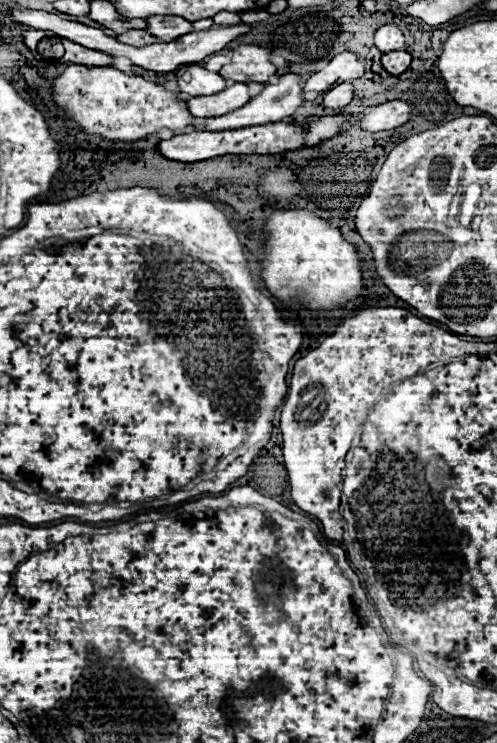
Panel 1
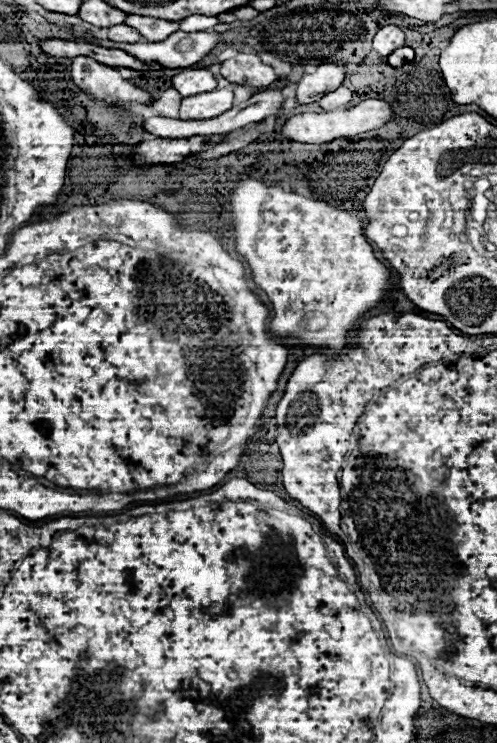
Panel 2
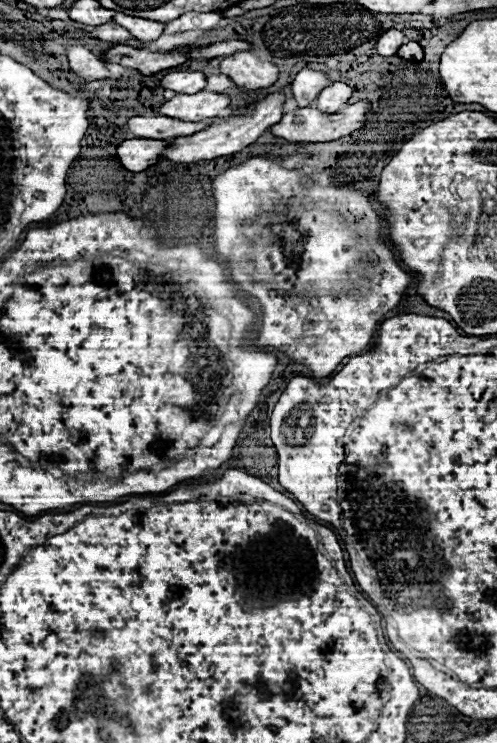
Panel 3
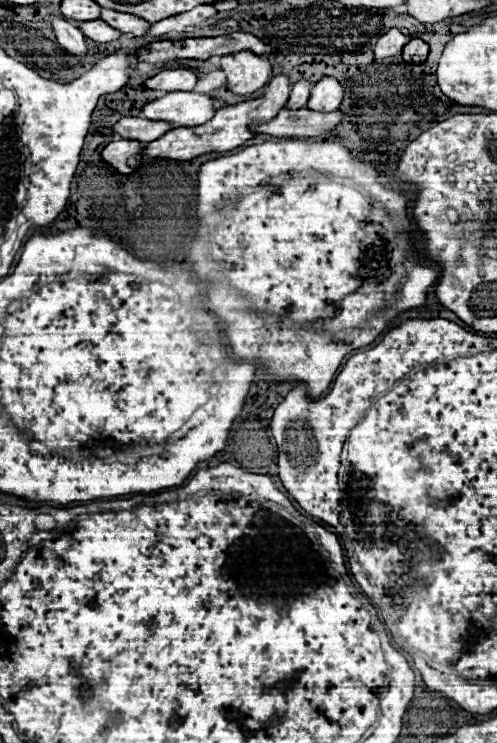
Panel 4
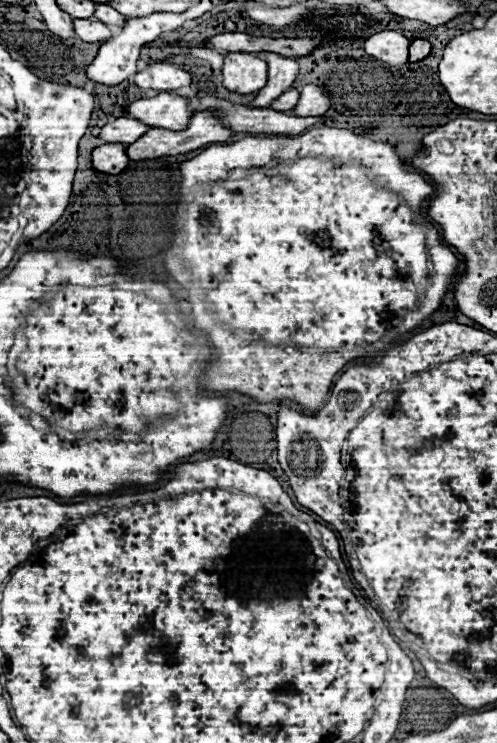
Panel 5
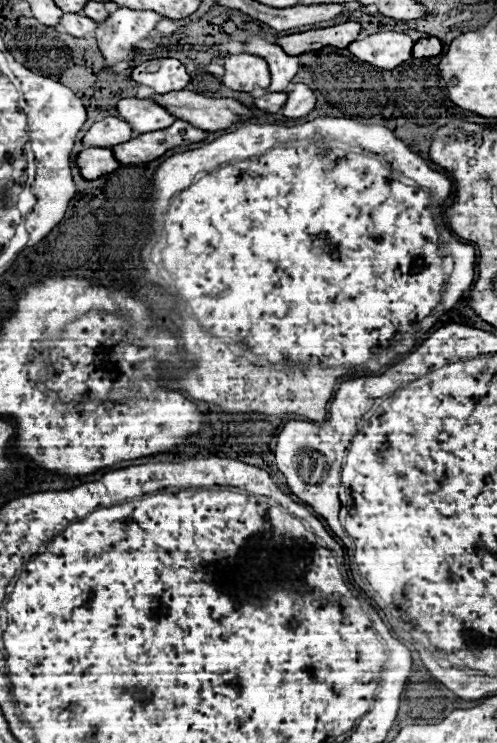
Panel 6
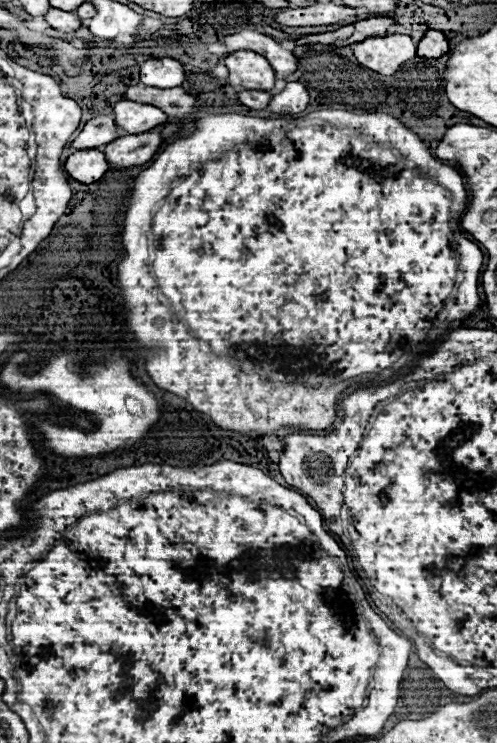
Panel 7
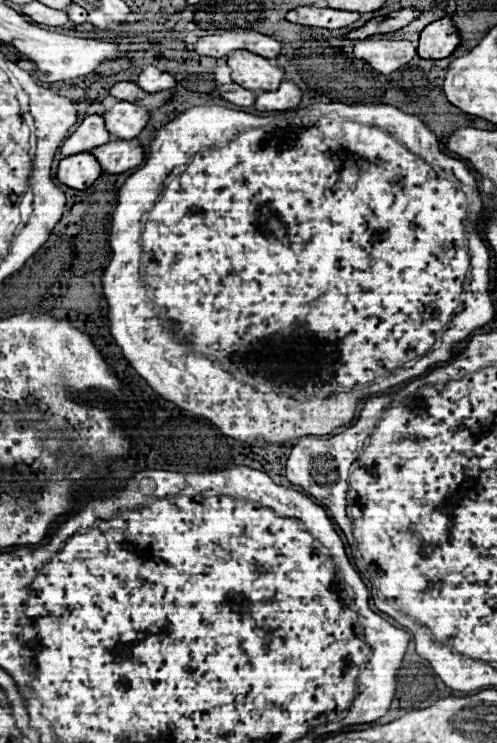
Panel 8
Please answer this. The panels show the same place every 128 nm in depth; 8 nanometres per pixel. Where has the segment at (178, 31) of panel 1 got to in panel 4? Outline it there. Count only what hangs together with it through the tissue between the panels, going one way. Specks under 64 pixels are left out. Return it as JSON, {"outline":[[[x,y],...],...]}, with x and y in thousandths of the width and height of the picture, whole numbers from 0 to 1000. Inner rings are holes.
{"outline":[[[205,11],[205,16],[201,16],[201,27],[209,27],[213,32],[221,32],[225,38],[241,40],[245,46],[294,48],[298,30],[286,27],[286,24],[278,24],[278,22],[266,22],[266,19],[254,19],[254,16],[217,13],[217,11]]]}

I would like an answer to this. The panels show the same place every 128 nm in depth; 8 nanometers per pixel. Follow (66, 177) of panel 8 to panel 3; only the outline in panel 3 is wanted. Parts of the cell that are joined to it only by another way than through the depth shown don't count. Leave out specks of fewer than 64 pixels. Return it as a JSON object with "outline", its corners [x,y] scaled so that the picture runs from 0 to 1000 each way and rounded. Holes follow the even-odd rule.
{"outline":[[[266,186],[266,188],[249,188],[245,194],[237,194],[233,210],[254,229],[286,231],[318,218],[318,213],[326,210],[326,199],[334,199],[334,191],[326,188]]]}

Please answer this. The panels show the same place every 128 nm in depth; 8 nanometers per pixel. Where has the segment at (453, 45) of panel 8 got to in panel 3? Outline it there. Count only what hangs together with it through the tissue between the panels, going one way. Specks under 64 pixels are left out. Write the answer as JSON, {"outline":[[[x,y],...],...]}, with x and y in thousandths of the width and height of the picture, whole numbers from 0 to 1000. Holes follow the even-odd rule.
{"outline":[[[821,57],[821,59],[813,59],[801,67],[801,75],[813,78],[813,81],[837,81],[837,83],[845,83],[853,78],[853,67],[849,67],[849,62],[841,57]]]}

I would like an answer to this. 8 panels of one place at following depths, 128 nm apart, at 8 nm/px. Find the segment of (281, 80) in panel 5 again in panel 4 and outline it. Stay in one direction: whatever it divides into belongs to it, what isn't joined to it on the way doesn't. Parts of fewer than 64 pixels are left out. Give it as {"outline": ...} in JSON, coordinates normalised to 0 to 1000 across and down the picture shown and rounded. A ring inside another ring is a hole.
{"outline":[[[559,100],[551,102],[539,116],[535,124],[507,135],[507,137],[491,137],[491,140],[467,140],[467,143],[447,143],[431,151],[431,156],[402,167],[402,170],[386,170],[386,172],[350,172],[342,178],[334,178],[330,183],[322,183],[310,191],[298,191],[286,202],[290,210],[298,213],[346,213],[346,215],[386,215],[402,207],[414,205],[455,205],[455,202],[471,202],[479,197],[487,197],[495,188],[503,188],[511,183],[511,178],[499,172],[503,164],[511,162],[543,162],[543,156],[559,153],[559,145],[571,145],[571,137],[579,135],[584,127],[584,110],[575,100]]]}

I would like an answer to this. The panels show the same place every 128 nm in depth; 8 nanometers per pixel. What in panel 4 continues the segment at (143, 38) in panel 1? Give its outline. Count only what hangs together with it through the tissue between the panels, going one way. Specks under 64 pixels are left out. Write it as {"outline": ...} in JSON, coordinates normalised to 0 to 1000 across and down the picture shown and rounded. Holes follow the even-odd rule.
{"outline":[[[177,27],[177,30],[165,30],[161,32],[161,40],[173,51],[197,57],[197,59],[213,59],[213,57],[225,57],[225,54],[237,54],[241,43],[233,38],[221,38],[213,30],[205,27]]]}

